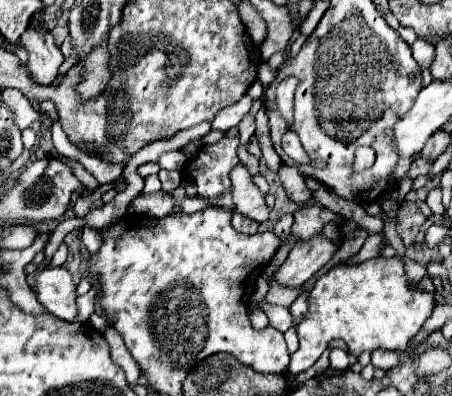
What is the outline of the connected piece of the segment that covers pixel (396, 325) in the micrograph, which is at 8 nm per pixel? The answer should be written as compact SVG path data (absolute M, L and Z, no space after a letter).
M379 256L355 266L335 266L315 282L307 302L309 310L299 324L293 322L291 312L283 310L283 306L271 306L267 302L261 306L269 318L269 324L279 332L287 332L293 326L297 330L299 350L291 354L291 374L299 374L311 368L333 338L345 340L347 352L353 356L377 348L407 350L409 340L419 332L435 306L433 294L413 290L411 280L405 274L405 264L399 256Z

